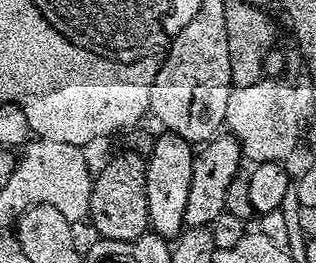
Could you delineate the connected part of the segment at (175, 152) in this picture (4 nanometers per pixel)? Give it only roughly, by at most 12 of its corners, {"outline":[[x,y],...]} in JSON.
{"outline":[[161,132],[146,162],[150,229],[183,232],[193,144]]}

